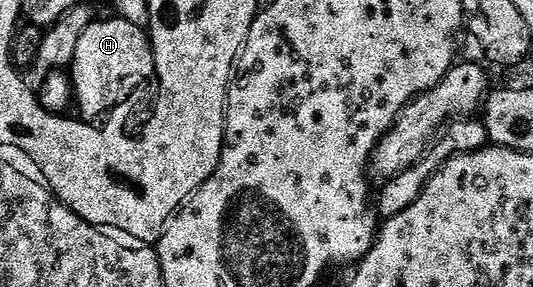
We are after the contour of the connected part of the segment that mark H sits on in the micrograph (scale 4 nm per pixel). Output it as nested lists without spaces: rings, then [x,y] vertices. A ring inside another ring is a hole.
[[[103,22],[103,24],[81,24],[87,26],[87,34],[79,40],[77,48],[77,78],[75,86],[81,96],[83,112],[91,120],[113,120],[123,106],[123,98],[135,94],[141,88],[141,82],[151,72],[153,48],[151,44],[129,24],[123,22]],[[115,80],[123,88],[119,100],[115,96]]]

